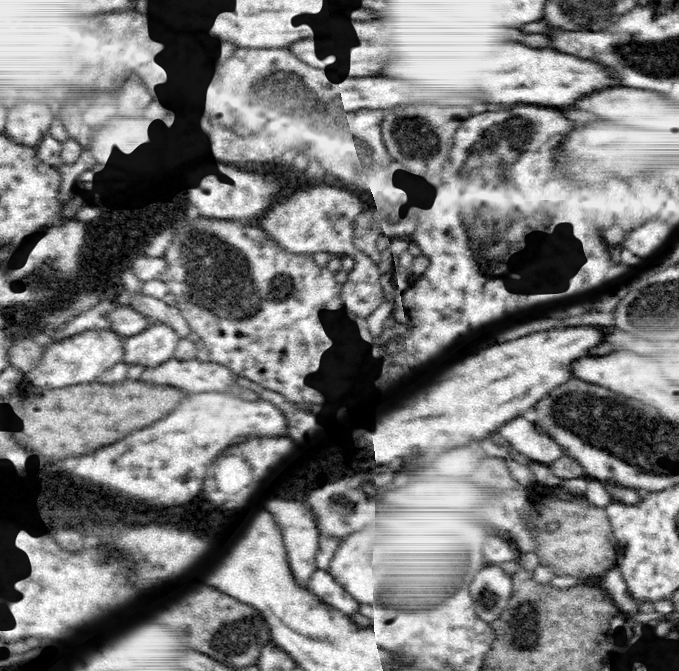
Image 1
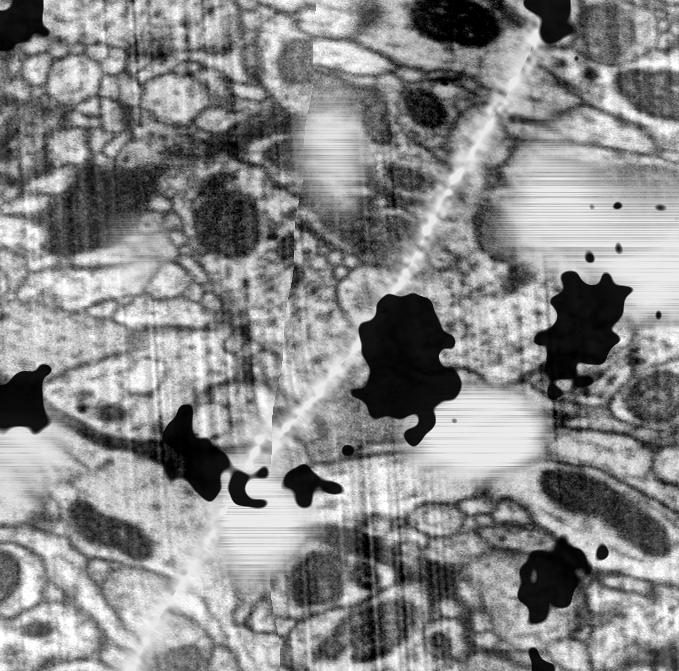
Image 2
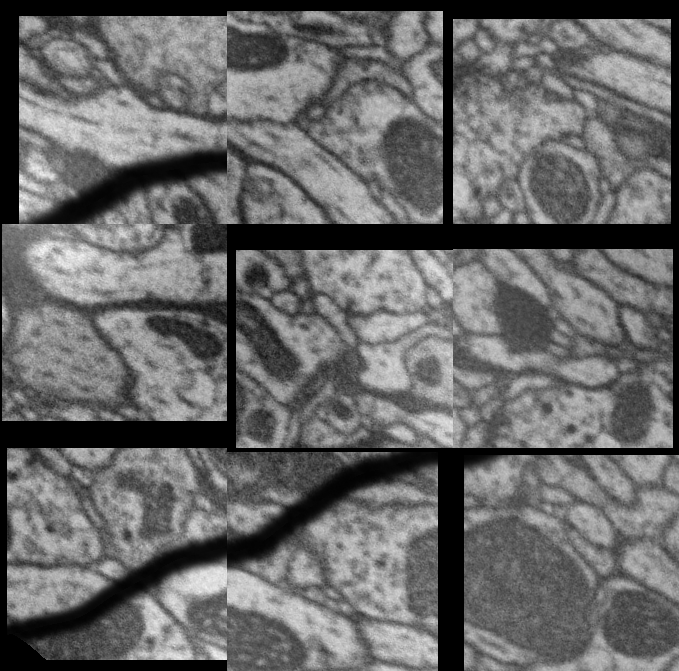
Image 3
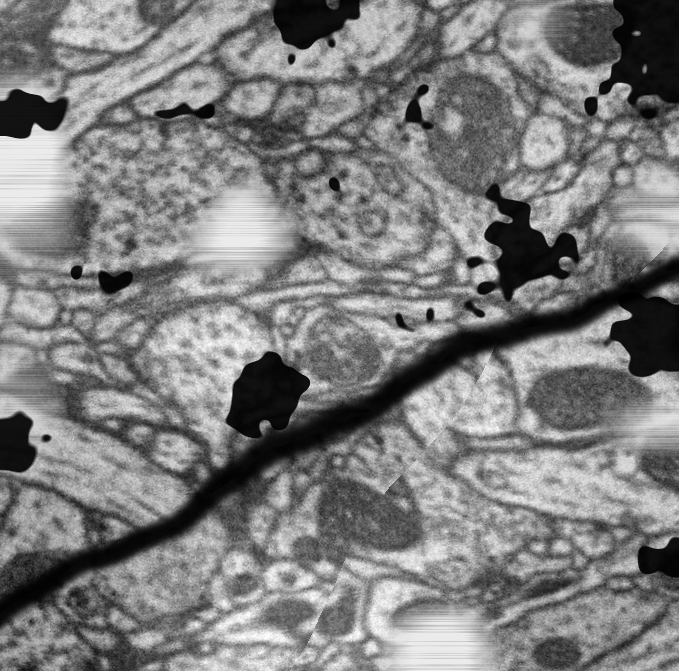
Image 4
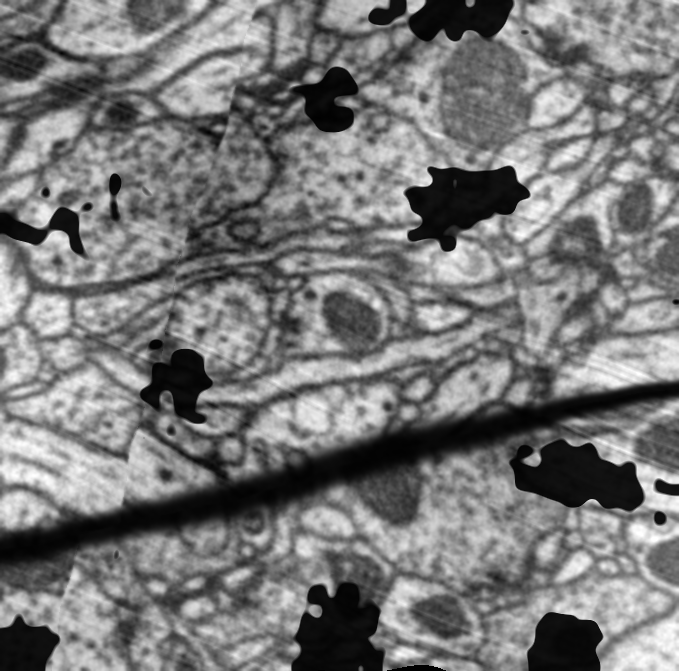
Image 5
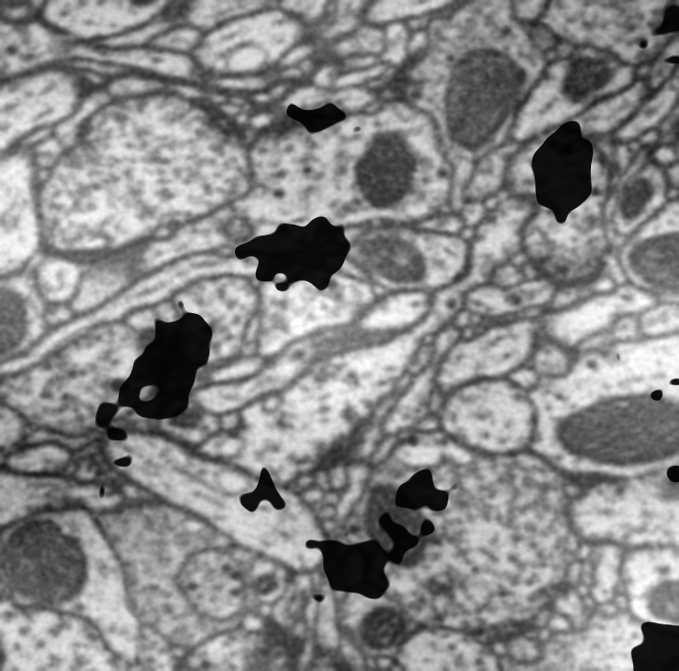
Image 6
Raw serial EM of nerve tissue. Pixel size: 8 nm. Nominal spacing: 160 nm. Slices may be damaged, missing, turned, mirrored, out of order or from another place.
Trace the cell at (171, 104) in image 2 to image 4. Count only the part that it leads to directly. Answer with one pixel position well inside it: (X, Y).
(545, 141)

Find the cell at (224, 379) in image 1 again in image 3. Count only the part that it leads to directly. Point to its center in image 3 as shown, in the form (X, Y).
(592, 264)

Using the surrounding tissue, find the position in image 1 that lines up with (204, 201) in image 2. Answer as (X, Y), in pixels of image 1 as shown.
(179, 251)

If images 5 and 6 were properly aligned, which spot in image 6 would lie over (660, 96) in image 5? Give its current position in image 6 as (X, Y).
(652, 98)

